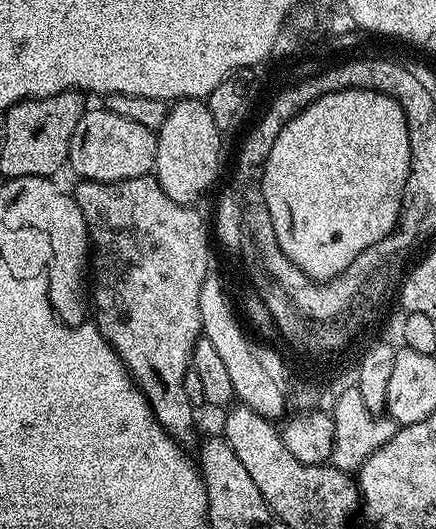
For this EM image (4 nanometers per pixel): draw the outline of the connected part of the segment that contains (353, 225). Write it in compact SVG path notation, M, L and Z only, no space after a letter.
M345 88L339 92L327 93L317 98L311 104L301 109L287 125L277 134L277 140L268 152L264 162L261 186L263 186L262 207L267 213L269 227L275 240L279 243L280 252L287 255L292 265L299 267L308 281L329 281L343 271L354 261L362 251L389 235L399 221L399 211L402 208L402 196L406 180L410 176L410 144L406 128L406 116L398 101L385 93L374 92L373 89Z

